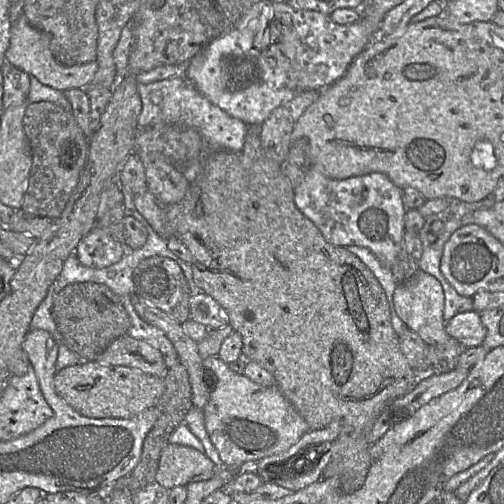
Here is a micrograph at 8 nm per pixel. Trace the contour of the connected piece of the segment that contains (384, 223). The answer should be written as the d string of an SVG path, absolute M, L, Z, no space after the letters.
M308 167L303 177L303 180L297 187L293 189L293 192L294 192L294 203L297 209L305 217L307 217L310 221L313 222L313 224L319 229L319 231L321 232L321 234L323 235L324 239L327 242L336 246L343 246L343 247L351 245L362 246L368 248L385 266L391 267L394 264L397 255L400 251L401 242L405 232L404 217L407 209L403 204L402 189L397 187L385 174L380 172L373 172L362 176L354 176L346 179L335 180L328 178L327 176L325 176L324 174L322 174L313 167Z

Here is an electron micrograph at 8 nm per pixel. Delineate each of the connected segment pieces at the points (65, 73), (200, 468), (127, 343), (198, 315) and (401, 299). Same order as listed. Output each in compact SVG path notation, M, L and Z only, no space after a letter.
M21 15L12 25L10 31L10 43L6 51L6 61L22 69L29 75L33 75L41 83L60 91L72 88L85 89L93 80L98 69L96 60L74 66L64 66L58 63L50 50L50 35L33 27L25 17Z
M168 444L161 452L155 482L167 490L186 486L197 475L214 470L213 462L198 450Z
M127 334L112 341L95 361L105 365L129 367L162 380L165 374L164 356L161 352Z
M203 292L195 293L190 297L188 319L202 324L210 330L227 325L227 318L220 305Z
M418 269L411 278L397 284L393 293L393 303L398 317L428 345L444 344L453 339L445 331L442 286L431 274Z

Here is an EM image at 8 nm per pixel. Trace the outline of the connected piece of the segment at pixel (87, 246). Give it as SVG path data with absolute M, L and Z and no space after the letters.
M94 227L78 243L74 253L82 265L100 269L119 262L125 252L125 245L112 238L104 229Z

